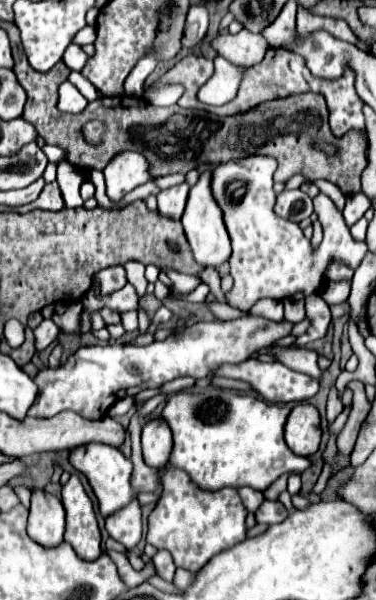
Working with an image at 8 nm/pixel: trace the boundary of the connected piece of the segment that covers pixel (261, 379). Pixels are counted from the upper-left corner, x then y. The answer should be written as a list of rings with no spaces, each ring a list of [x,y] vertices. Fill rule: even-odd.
[[[247,359],[241,365],[227,365],[215,373],[221,377],[249,381],[253,389],[271,403],[305,401],[319,393],[319,381],[305,373],[293,371],[279,361],[261,363],[257,359]]]

